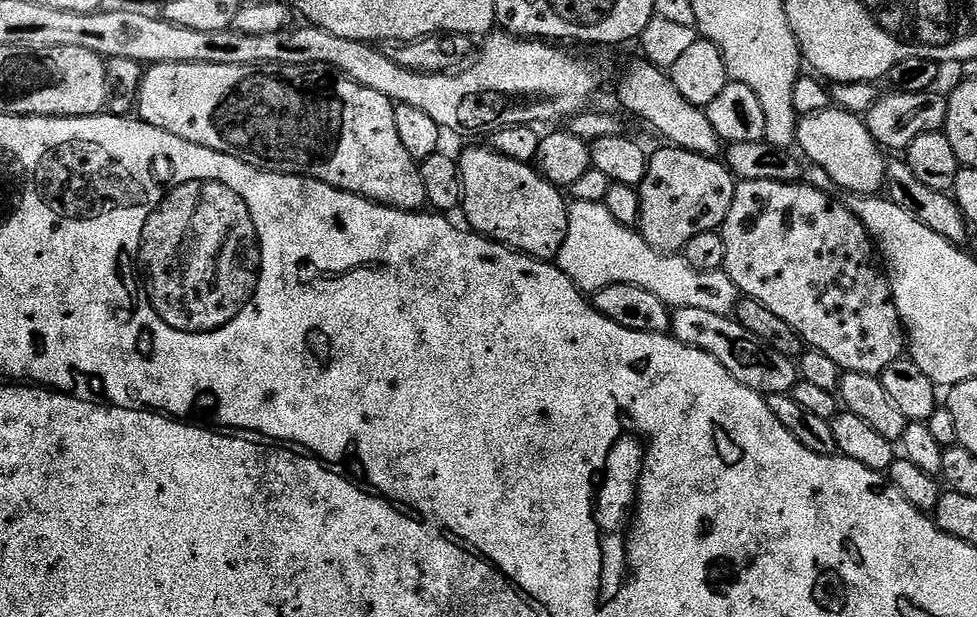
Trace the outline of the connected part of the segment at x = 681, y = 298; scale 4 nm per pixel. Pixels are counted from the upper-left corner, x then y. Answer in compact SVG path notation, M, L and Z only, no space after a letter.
M575 202L569 207L566 238L555 263L585 294L595 294L615 284L642 286L642 290L658 294L673 310L695 306L697 310L710 310L710 314L723 316L732 316L742 299L740 287L727 272L696 272L683 255L657 252L639 231L618 222L608 208L594 202Z

